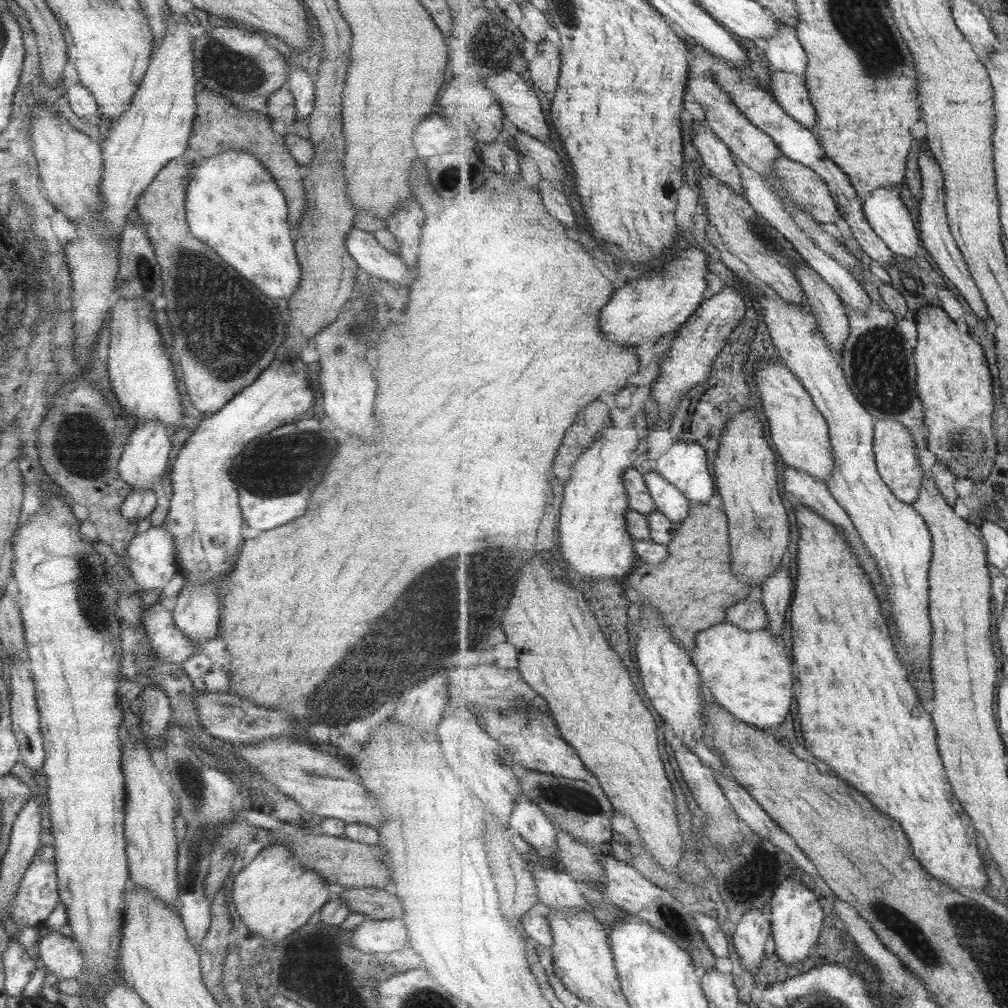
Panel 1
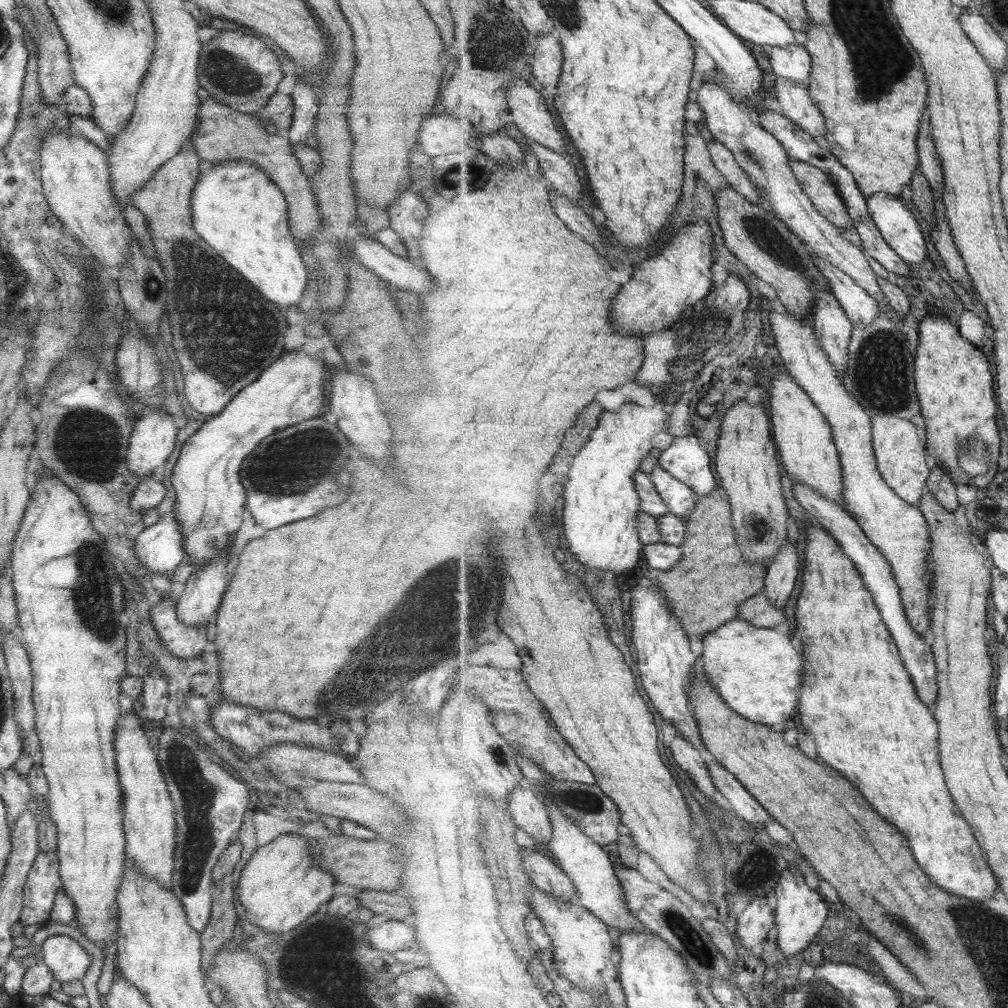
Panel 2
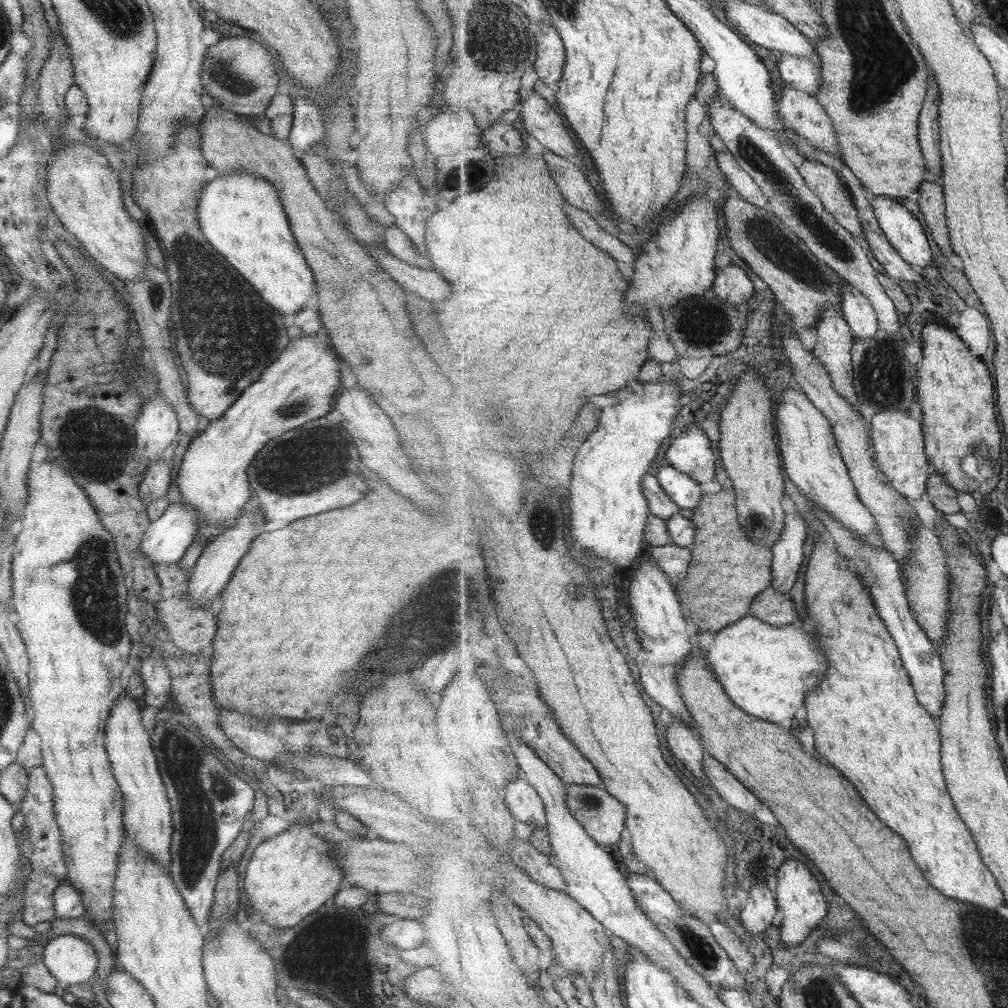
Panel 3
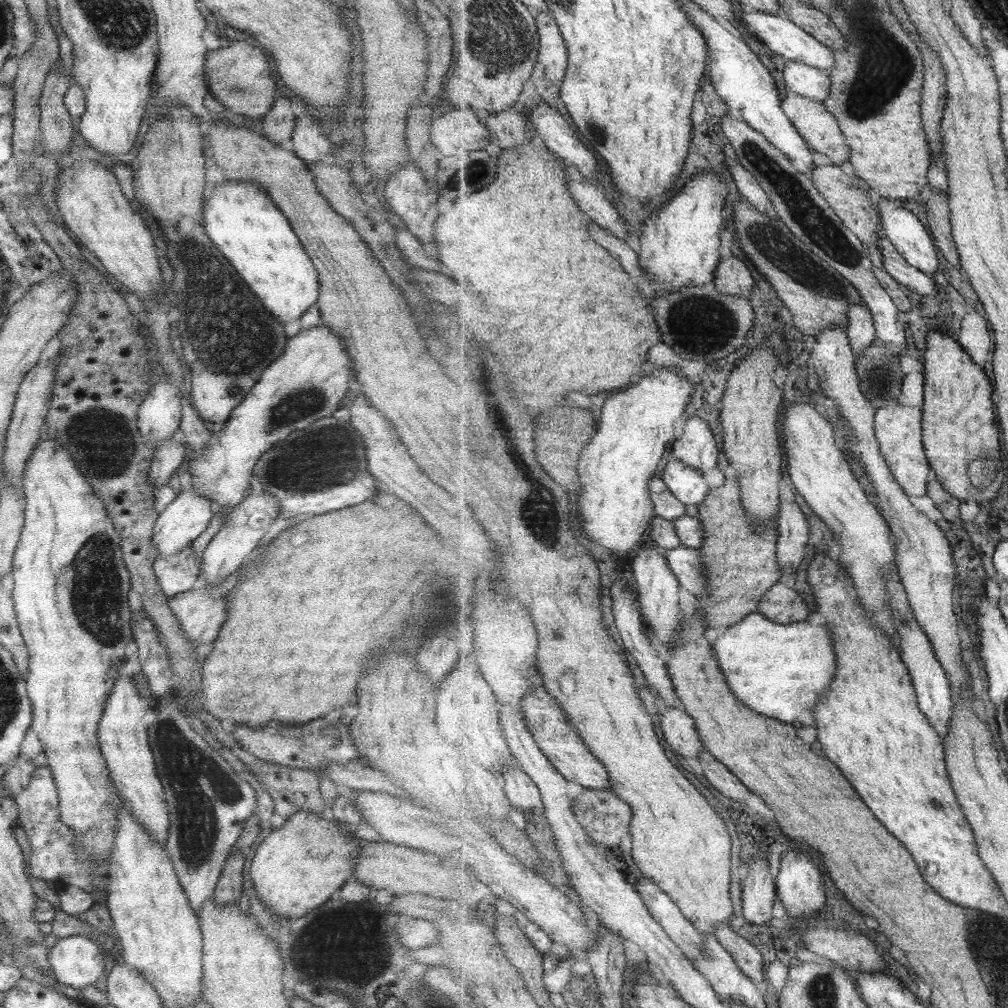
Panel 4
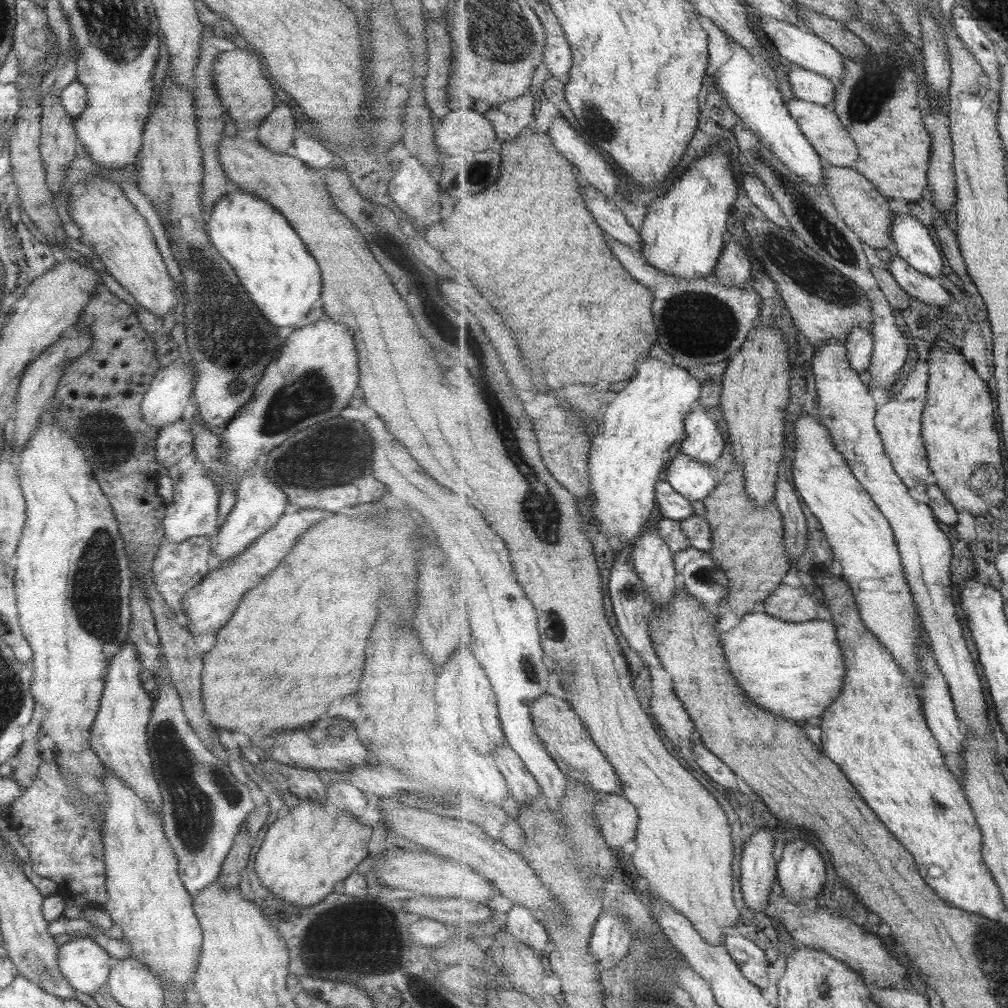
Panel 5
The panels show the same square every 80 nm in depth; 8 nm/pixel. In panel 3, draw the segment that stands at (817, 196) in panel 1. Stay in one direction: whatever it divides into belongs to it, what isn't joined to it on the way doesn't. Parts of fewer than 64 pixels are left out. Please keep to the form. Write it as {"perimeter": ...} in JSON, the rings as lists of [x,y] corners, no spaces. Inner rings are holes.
{"perimeter":[[[804,159],[798,169],[813,192],[824,202],[825,208],[853,235],[863,236],[864,230],[860,211],[857,210],[850,188],[844,183],[838,172],[835,172],[830,166],[807,159]]]}

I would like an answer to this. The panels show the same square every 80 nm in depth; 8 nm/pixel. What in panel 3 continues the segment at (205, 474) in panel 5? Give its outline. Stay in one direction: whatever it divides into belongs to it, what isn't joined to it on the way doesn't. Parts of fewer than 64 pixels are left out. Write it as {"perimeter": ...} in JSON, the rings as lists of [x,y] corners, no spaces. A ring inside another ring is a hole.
{"perimeter":[[[183,501],[179,504],[172,504],[165,508],[165,511],[157,520],[149,523],[149,526],[143,531],[143,538],[139,549],[145,555],[151,564],[175,564],[178,562],[187,550],[187,547],[195,538],[195,531],[198,522],[197,515],[193,509],[189,509],[187,505],[183,505]]]}

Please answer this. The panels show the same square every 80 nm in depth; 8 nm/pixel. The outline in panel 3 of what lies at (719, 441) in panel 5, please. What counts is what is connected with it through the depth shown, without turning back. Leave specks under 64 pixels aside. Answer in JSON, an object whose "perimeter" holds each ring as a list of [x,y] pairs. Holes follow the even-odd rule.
{"perimeter":[[[690,424],[685,434],[671,441],[664,460],[699,485],[715,478],[717,456],[706,432],[697,424]]]}

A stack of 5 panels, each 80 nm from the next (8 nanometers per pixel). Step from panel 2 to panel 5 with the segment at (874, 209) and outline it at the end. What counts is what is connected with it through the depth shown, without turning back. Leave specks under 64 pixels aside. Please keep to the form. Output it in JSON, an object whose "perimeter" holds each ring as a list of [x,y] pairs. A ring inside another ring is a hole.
{"perimeter":[[[895,213],[892,220],[894,220],[891,225],[894,251],[899,253],[899,256],[902,256],[913,268],[924,272],[927,276],[938,279],[939,276],[943,275],[943,270],[945,270],[943,258],[946,256],[941,250],[937,237],[929,231],[929,228],[915,215],[910,216],[906,213]]]}

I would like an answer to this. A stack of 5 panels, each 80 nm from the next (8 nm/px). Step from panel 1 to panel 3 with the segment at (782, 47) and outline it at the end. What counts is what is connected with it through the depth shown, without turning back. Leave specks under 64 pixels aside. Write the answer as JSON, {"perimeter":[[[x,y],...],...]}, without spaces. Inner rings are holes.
{"perimeter":[[[781,54],[778,71],[783,82],[789,83],[797,90],[807,91],[816,96],[823,78],[820,66],[809,58],[797,58],[790,54]]]}

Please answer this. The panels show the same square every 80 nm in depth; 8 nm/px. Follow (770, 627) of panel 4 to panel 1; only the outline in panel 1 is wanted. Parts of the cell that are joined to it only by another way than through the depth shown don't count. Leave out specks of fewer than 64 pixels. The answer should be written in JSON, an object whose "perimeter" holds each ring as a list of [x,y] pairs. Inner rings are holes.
{"perimeter":[[[721,623],[712,627],[709,627],[707,630],[702,630],[698,632],[695,637],[694,645],[692,646],[694,651],[692,652],[692,661],[694,665],[699,669],[700,679],[704,685],[710,691],[710,694],[714,697],[714,701],[717,704],[720,704],[723,708],[726,708],[731,714],[734,714],[735,717],[739,718],[743,722],[748,722],[761,730],[772,730],[779,724],[785,722],[785,716],[789,714],[791,710],[791,685],[793,680],[793,675],[795,676],[794,668],[794,657],[791,660],[791,656],[785,653],[784,645],[781,641],[780,636],[769,632],[766,628],[763,630],[749,631],[743,630],[742,628],[737,628],[734,624]]]}

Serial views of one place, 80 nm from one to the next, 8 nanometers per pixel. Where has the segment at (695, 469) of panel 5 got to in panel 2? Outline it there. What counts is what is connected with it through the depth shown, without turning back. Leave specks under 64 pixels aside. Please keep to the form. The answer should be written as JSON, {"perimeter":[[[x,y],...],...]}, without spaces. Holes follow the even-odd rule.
{"perimeter":[[[660,464],[651,471],[651,479],[657,492],[669,507],[669,511],[677,517],[689,517],[697,506],[700,497],[686,483],[675,479]]]}

